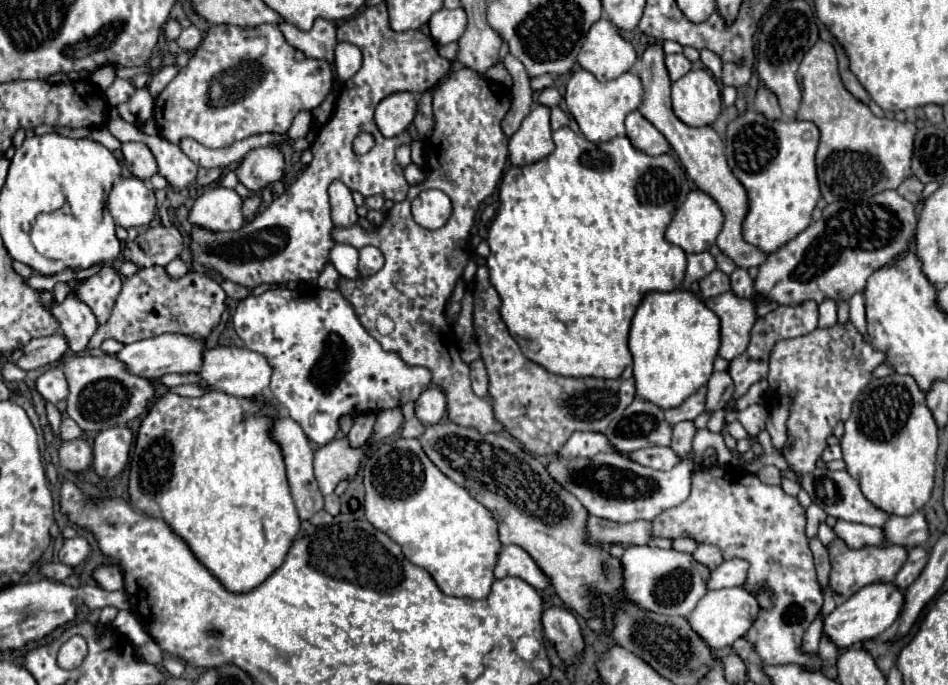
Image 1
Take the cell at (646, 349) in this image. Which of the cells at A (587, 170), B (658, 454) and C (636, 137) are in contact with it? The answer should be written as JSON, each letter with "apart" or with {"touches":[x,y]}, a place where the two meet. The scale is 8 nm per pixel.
{"A":{"touches":[635,312]},"B":"apart","C":"apart"}

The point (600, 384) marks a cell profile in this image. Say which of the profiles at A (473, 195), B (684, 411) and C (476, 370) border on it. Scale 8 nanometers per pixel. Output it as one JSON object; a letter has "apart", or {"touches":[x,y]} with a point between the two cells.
{"A":{"touches":[493,413]},"B":"apart","C":{"touches":[487,375]}}

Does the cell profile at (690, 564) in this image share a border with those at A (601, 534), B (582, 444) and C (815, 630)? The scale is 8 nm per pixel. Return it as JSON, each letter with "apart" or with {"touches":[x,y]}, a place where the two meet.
{"A":{"touches":[636,544]},"B":"apart","C":"apart"}

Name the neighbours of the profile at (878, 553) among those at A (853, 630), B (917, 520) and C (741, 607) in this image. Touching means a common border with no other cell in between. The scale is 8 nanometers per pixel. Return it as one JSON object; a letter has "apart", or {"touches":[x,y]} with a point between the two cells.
{"A":{"touches":[867,585]},"B":{"touches":[897,544]},"C":"apart"}

